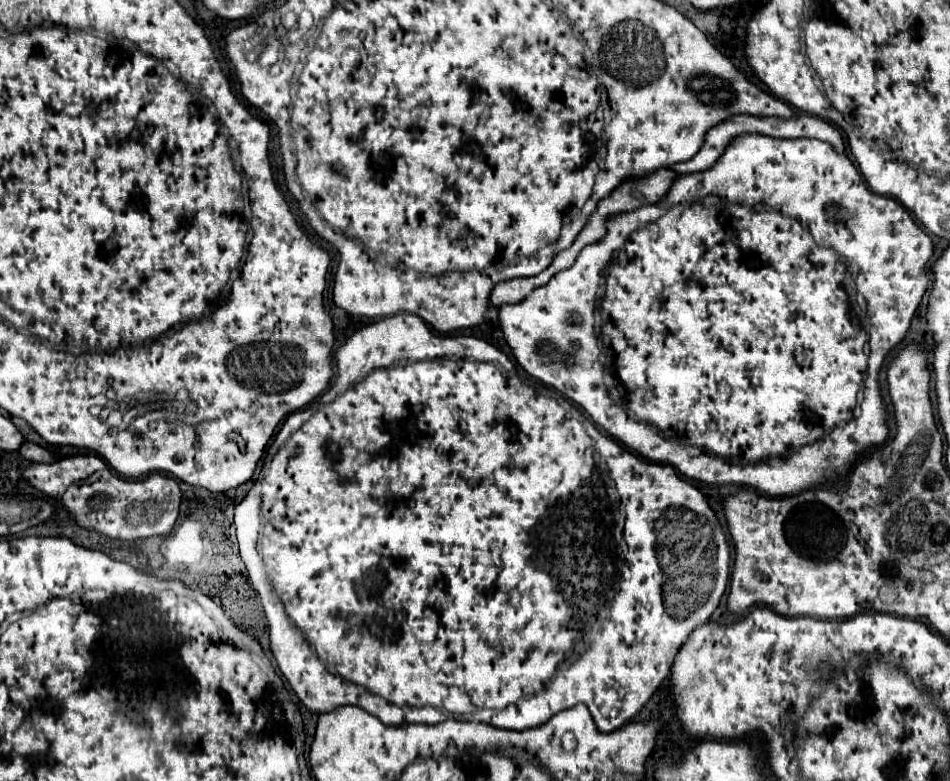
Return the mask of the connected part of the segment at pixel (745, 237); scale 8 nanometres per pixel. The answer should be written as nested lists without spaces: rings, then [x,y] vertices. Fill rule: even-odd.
[[[752,133],[752,135],[740,135],[740,137],[734,139],[734,143],[728,145],[728,149],[724,151],[724,155],[718,159],[718,163],[716,163],[710,171],[690,173],[690,175],[678,175],[676,181],[674,181],[674,185],[672,185],[672,189],[670,189],[668,195],[662,199],[662,203],[656,203],[656,205],[644,205],[644,207],[640,207],[640,209],[636,209],[636,211],[616,215],[616,217],[610,219],[608,227],[610,227],[610,229],[608,229],[608,235],[602,239],[602,243],[598,241],[596,245],[584,247],[584,249],[580,251],[578,259],[576,259],[576,263],[574,263],[570,269],[556,273],[556,275],[554,275],[544,287],[534,289],[524,301],[514,303],[514,305],[502,305],[502,307],[500,307],[500,327],[502,327],[502,331],[504,331],[504,339],[506,339],[508,345],[512,347],[512,353],[514,353],[516,361],[520,363],[522,369],[526,369],[526,373],[530,373],[532,377],[544,381],[546,385],[554,387],[556,391],[564,393],[568,399],[572,399],[574,403],[578,403],[584,411],[588,411],[588,415],[592,417],[592,421],[594,421],[598,427],[606,429],[612,437],[616,437],[616,439],[618,439],[620,443],[624,443],[628,449],[636,451],[639,456],[652,460],[652,462],[674,465],[674,469],[678,469],[682,475],[686,475],[686,477],[690,477],[690,479],[700,479],[700,481],[704,481],[704,483],[738,483],[738,485],[754,487],[754,489],[758,489],[760,493],[770,495],[770,497],[796,495],[796,493],[800,493],[800,491],[804,491],[804,489],[808,489],[808,487],[816,487],[816,485],[820,485],[820,483],[824,483],[824,481],[832,481],[834,477],[844,475],[844,473],[848,471],[848,467],[856,461],[856,457],[858,457],[860,453],[864,453],[868,447],[882,445],[882,443],[888,439],[886,409],[884,409],[884,403],[882,403],[882,393],[880,393],[880,385],[878,385],[878,373],[880,373],[880,367],[882,367],[884,357],[888,355],[888,351],[904,339],[904,335],[906,335],[906,331],[908,331],[908,327],[910,327],[910,321],[912,321],[912,317],[914,317],[914,313],[916,313],[916,309],[918,309],[918,305],[920,305],[920,301],[922,301],[922,297],[924,297],[924,293],[926,293],[926,289],[928,289],[928,281],[930,281],[930,279],[928,279],[928,261],[930,261],[930,257],[932,257],[932,253],[934,253],[934,243],[932,243],[930,235],[928,235],[928,233],[926,233],[926,231],[924,231],[924,229],[922,229],[922,227],[910,217],[910,213],[908,213],[901,203],[896,201],[896,199],[892,199],[892,197],[888,197],[888,195],[876,195],[874,191],[870,191],[868,183],[860,177],[858,169],[854,167],[854,163],[852,163],[846,155],[836,153],[828,143],[824,143],[824,141],[816,141],[816,139],[772,139],[772,137],[756,135],[756,133]],[[756,205],[770,205],[770,209],[768,209],[768,211],[756,211],[756,209],[754,209]],[[668,275],[674,275],[674,323],[660,321],[660,311],[666,311]],[[600,305],[602,305],[602,329],[600,329],[600,335],[602,335],[602,347],[604,347],[604,349],[610,349],[610,353],[612,353],[612,373],[620,379],[620,383],[622,383],[624,389],[628,391],[628,405],[626,405],[626,407],[628,407],[628,409],[630,409],[640,421],[638,421],[638,419],[630,419],[628,409],[620,407],[620,405],[618,405],[614,399],[610,399],[610,395],[608,395],[608,387],[606,387],[606,383],[604,383],[604,367],[602,367],[600,361],[598,361],[600,345],[598,345],[598,331],[596,331],[598,323],[596,323],[596,321],[598,321],[598,317],[600,317]],[[860,388],[862,390],[862,395],[864,395],[864,401],[862,401],[862,415],[850,419],[850,417],[852,417],[852,409],[854,409],[854,405],[856,405],[856,395],[858,395]],[[654,427],[658,427],[666,437],[674,437],[674,439],[678,439],[680,443],[674,443],[672,439],[666,439],[664,435],[658,435],[658,431],[654,431]],[[832,427],[834,427],[834,433],[830,433],[830,435],[818,439],[818,437],[824,433],[824,429],[832,429]],[[792,447],[802,447],[802,449],[800,449],[798,453],[784,455],[784,453],[788,453]]]

